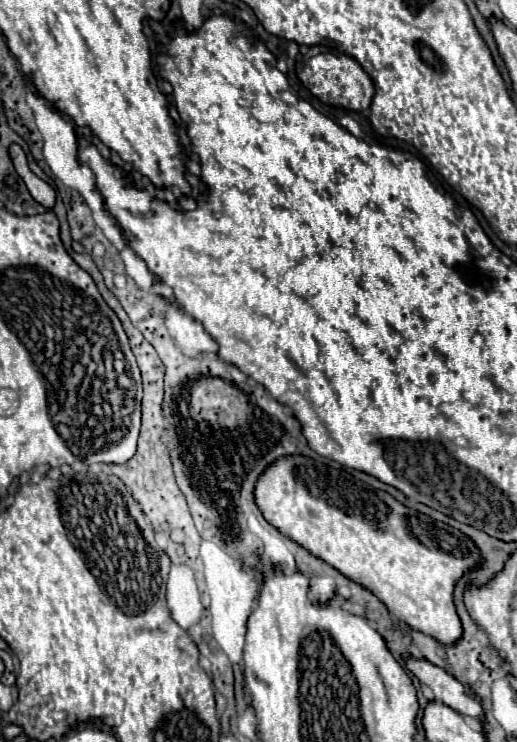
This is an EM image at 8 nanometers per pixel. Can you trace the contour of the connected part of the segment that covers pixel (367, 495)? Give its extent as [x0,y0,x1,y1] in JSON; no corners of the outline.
[253,455,481,643]

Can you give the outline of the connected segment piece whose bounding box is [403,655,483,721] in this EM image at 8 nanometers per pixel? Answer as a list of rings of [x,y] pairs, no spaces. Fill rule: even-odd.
[[[405,657],[403,661],[407,669],[427,687],[431,687],[433,697],[451,709],[465,713],[477,721],[483,719],[483,709],[481,703],[475,699],[471,689],[467,689],[463,683],[459,683],[453,675],[449,675],[445,669],[435,667],[433,663],[427,663],[425,659],[415,659],[415,657]]]

